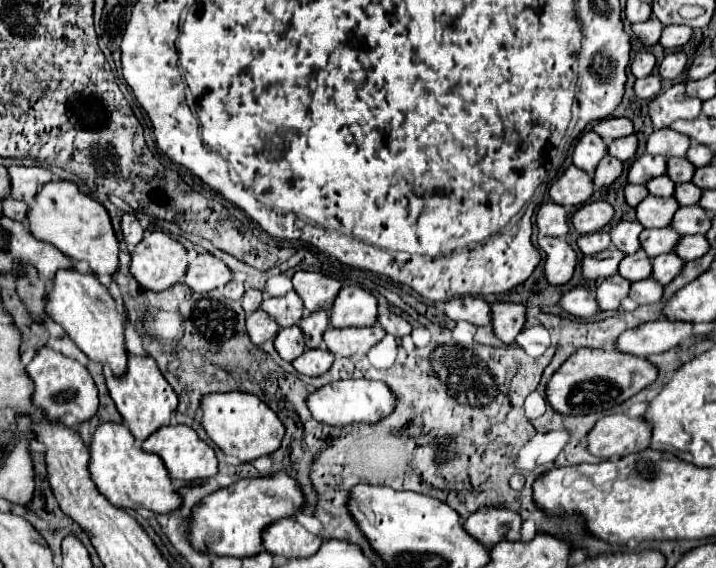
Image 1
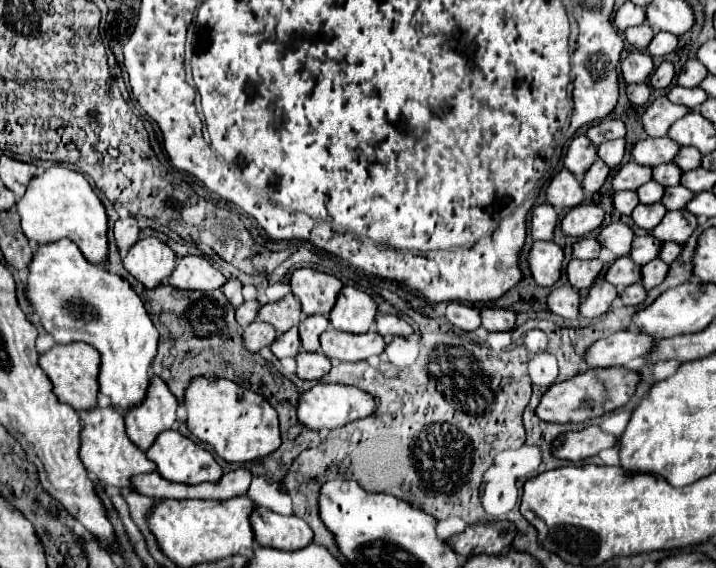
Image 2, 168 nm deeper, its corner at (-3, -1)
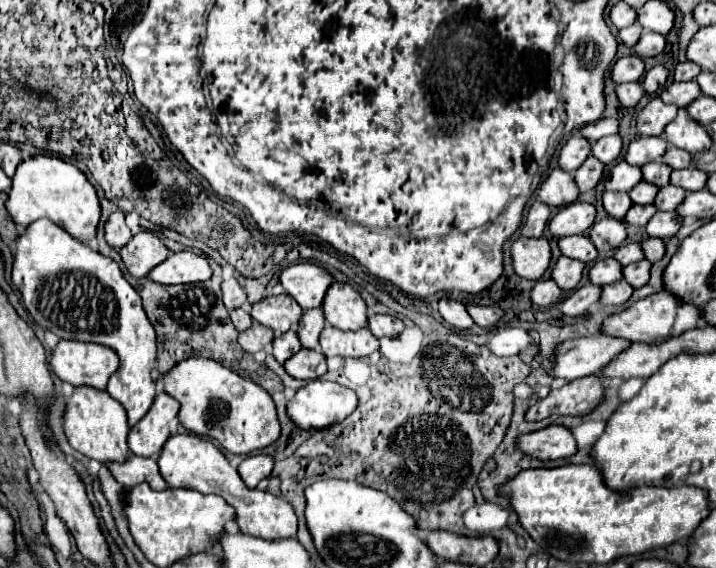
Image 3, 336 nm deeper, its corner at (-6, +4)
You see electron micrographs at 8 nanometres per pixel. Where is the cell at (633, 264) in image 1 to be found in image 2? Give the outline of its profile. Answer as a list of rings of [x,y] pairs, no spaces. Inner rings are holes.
[[[619,257],[605,273],[605,279],[609,283],[617,285],[619,289],[639,283],[641,281],[641,265],[637,265],[631,257]]]

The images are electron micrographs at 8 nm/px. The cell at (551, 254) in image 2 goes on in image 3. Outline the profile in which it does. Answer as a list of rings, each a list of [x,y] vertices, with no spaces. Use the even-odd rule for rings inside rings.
[[[520,236],[514,240],[512,248],[512,266],[520,278],[540,280],[550,264],[550,244],[542,238],[526,238]]]

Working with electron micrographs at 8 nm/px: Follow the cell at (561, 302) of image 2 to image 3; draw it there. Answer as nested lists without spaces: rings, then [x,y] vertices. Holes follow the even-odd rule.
[[[550,278],[548,280],[538,280],[534,284],[534,288],[530,290],[530,300],[540,306],[540,308],[546,308],[546,306],[552,306],[556,304],[556,300],[560,300],[560,294],[562,290],[556,286],[556,282],[552,282]]]

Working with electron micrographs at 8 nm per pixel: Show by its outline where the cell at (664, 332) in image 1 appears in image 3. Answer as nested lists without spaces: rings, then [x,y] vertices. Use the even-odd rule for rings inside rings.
[[[604,334],[564,340],[554,348],[554,360],[546,374],[568,382],[598,374],[624,346],[628,346],[628,342],[620,342],[620,338],[604,338]]]

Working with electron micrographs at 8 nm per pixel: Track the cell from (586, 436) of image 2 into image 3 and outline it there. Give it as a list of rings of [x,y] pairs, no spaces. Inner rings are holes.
[[[548,426],[542,430],[536,430],[532,434],[522,434],[516,438],[518,450],[524,454],[538,458],[538,460],[556,460],[556,458],[568,458],[576,454],[576,440],[572,432],[564,426]]]

